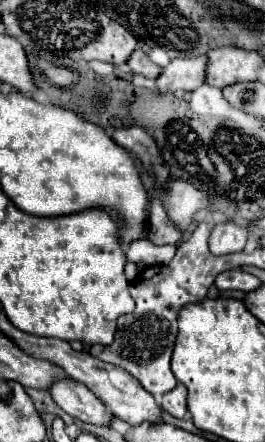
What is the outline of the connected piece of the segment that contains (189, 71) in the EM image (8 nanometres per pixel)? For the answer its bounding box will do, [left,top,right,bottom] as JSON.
[157,56,207,92]

